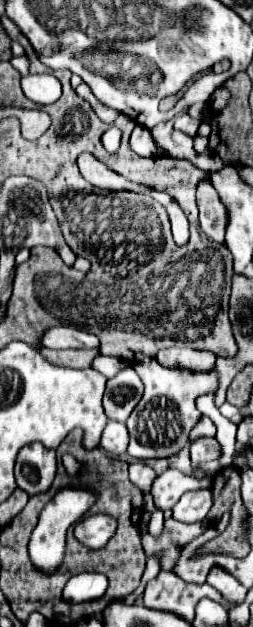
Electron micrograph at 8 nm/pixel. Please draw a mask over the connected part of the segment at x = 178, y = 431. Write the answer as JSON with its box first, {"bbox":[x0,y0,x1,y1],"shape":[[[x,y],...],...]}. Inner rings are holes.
{"bbox":[127,357,217,459],"shape":[[[147,357],[145,361],[137,363],[135,371],[145,385],[145,393],[127,419],[127,429],[131,437],[127,453],[137,459],[169,457],[187,445],[189,431],[199,419],[199,411],[195,409],[195,399],[203,393],[215,393],[217,377],[213,371],[187,373],[187,371],[167,369],[159,365],[155,357]]]}

